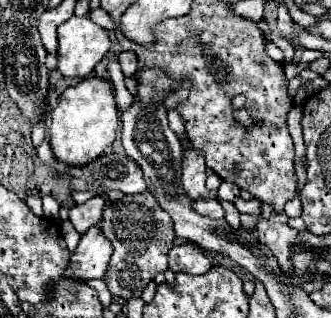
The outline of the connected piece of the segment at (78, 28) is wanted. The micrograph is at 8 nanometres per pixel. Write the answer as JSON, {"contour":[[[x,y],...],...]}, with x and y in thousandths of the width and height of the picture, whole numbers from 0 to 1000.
{"contour":[[[218,53],[175,85],[175,217],[193,242],[266,242],[332,160],[326,97],[272,53]]]}

